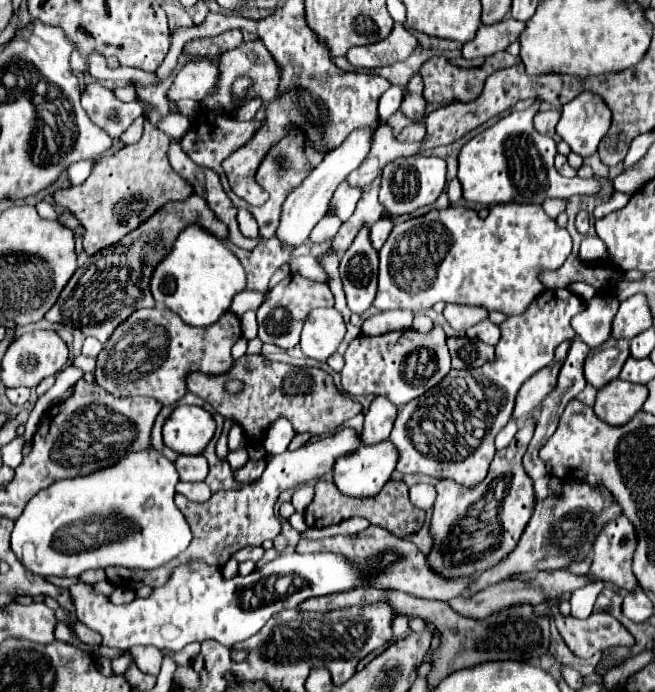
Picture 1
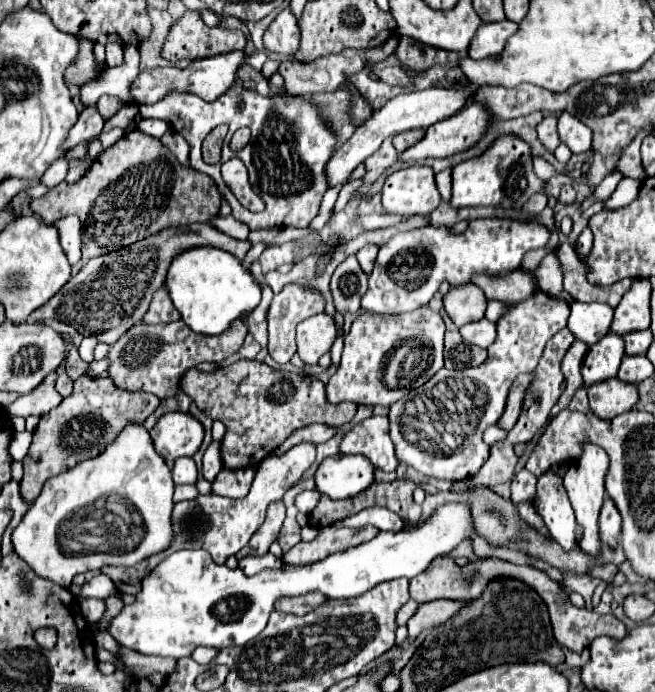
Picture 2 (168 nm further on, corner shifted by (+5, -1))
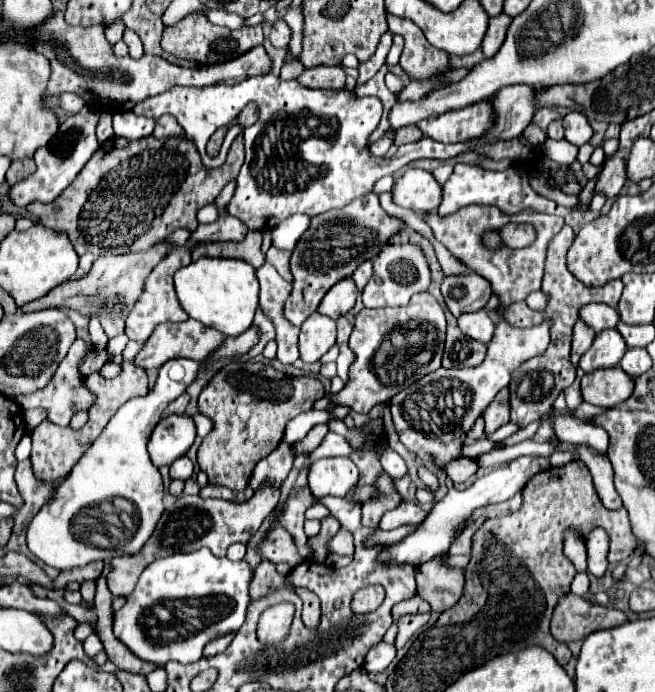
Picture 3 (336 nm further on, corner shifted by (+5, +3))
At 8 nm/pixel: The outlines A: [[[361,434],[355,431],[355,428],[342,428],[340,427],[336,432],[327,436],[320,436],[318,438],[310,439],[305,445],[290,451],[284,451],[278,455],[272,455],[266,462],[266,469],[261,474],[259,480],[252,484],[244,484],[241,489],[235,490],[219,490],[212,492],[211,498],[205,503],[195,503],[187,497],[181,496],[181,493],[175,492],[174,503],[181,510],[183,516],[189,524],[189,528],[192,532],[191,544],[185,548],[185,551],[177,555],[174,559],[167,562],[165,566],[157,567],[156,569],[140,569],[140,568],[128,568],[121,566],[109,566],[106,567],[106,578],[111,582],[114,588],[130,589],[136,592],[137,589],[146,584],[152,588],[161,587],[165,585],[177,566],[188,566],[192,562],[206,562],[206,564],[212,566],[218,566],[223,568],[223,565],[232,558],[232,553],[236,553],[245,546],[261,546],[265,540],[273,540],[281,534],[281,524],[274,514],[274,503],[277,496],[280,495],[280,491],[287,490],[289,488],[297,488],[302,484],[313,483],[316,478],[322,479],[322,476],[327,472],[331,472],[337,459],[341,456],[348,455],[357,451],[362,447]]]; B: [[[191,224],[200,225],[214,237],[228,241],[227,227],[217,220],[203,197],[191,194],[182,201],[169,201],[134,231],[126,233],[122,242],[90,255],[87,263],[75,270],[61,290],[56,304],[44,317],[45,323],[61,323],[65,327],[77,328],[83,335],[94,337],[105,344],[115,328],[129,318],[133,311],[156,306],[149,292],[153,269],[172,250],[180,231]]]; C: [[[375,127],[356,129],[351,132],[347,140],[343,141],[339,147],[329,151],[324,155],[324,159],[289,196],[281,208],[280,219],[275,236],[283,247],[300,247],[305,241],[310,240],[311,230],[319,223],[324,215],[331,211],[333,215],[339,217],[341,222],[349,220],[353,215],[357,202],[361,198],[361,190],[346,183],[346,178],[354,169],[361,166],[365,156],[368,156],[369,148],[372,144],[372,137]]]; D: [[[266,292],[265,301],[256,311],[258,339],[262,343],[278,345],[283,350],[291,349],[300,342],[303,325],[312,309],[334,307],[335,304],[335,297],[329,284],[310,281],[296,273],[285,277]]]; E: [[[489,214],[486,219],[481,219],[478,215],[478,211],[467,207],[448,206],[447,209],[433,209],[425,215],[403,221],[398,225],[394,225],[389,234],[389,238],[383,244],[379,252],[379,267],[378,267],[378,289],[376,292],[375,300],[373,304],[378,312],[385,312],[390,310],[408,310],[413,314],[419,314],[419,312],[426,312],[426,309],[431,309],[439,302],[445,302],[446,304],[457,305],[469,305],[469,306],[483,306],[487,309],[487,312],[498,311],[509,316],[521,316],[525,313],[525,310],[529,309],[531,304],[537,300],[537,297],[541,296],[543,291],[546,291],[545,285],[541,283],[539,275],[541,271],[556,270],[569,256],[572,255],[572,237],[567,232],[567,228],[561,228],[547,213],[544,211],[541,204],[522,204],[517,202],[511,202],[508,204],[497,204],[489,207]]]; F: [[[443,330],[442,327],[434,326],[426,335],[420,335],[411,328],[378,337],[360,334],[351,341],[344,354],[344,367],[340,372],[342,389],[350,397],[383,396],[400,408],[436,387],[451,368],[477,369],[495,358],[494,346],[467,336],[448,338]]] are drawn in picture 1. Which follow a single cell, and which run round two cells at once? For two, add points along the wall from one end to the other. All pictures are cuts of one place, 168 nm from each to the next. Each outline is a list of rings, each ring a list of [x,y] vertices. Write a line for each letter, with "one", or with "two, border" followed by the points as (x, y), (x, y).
A: one
B: one
C: two, border (345, 181), (343, 180), (332, 193), (328, 203), (328, 210)
D: one
E: one
F: two, border (448, 338), (445, 344), (449, 351), (452, 367)

